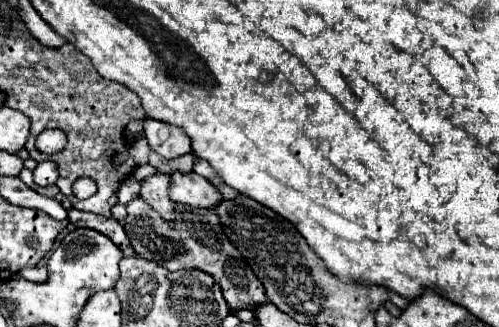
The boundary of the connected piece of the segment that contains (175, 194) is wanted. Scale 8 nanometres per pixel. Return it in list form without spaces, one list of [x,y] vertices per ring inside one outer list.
[[[172,172],[170,176],[170,198],[180,204],[196,206],[196,208],[212,208],[222,196],[220,192],[196,172]]]

